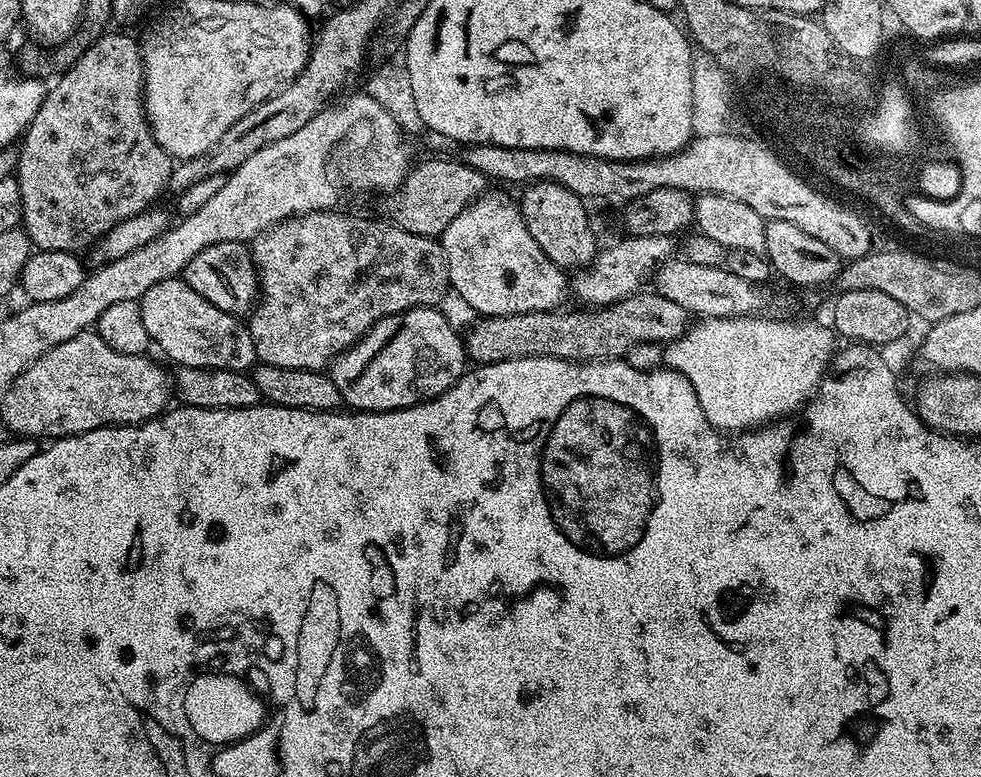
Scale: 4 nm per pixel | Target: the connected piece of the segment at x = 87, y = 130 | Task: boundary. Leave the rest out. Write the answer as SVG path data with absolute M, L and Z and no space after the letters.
M105 31L97 36L88 45L88 49L69 68L63 69L59 73L60 81L53 88L51 85L45 91L42 106L38 110L38 114L34 114L34 118L28 123L28 130L24 133L22 143L18 148L14 175L18 186L22 190L22 214L24 215L22 227L27 232L29 240L41 252L71 252L76 254L87 249L95 244L99 237L105 236L110 229L118 226L118 222L122 222L139 212L146 212L153 207L159 201L156 199L162 194L165 195L168 179L172 177L174 161L172 157L166 154L166 150L162 150L162 146L158 146L158 142L152 137L152 127L148 124L148 115L144 113L142 99L144 59L140 56L137 37L127 36L124 32L107 32Z

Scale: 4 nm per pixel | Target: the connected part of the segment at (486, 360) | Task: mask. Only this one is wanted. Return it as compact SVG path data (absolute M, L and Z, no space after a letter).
M644 290L644 291L641 291L637 295L627 296L625 298L625 300L619 300L618 302L614 302L613 304L609 304L607 306L596 306L596 307L593 307L591 310L584 310L584 311L588 311L588 312L564 312L564 311L565 310L553 310L550 312L527 312L526 314L510 314L509 316L486 316L486 317L477 319L477 321L478 321L477 324L474 325L473 328L469 330L468 336L467 336L467 332L466 332L466 356L467 356L467 359L469 361L476 360L476 361L472 361L472 362L475 362L477 365L481 365L481 364L493 364L494 362L502 362L503 360L517 360L518 358L526 358L527 356L549 356L550 358L558 358L559 360L575 360L577 362L591 362L593 360L603 360L605 358L620 358L620 357L623 357L625 355L624 351L626 351L627 348L634 347L635 344L639 342L639 340L641 340L641 342L644 344L648 344L648 343L656 344L659 342L659 340L664 340L663 342L671 342L671 341L677 340L679 338L679 336L684 335L684 333L686 331L686 325L689 323L689 320L690 320L689 313L685 312L684 308L682 306L678 306L678 302L670 302L670 298L666 298L665 296L660 296L654 290L648 290L648 292L647 292L647 290Z

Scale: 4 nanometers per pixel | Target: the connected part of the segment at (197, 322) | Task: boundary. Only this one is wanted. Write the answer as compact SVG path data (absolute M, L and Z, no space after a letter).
M183 278L150 286L138 303L149 341L155 347L157 344L173 360L173 365L248 372L257 363L247 323L239 315L218 310L218 306L206 302L198 290L190 290Z

